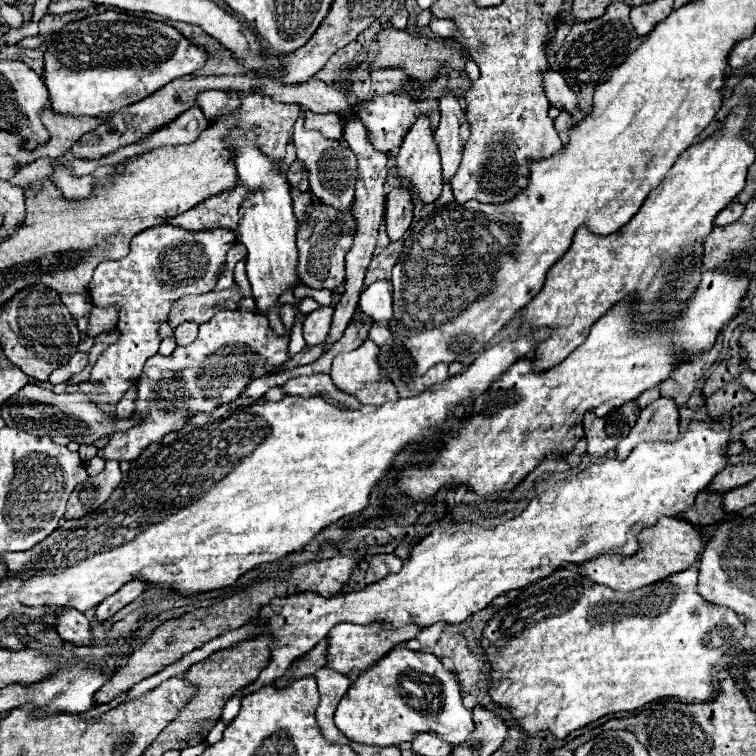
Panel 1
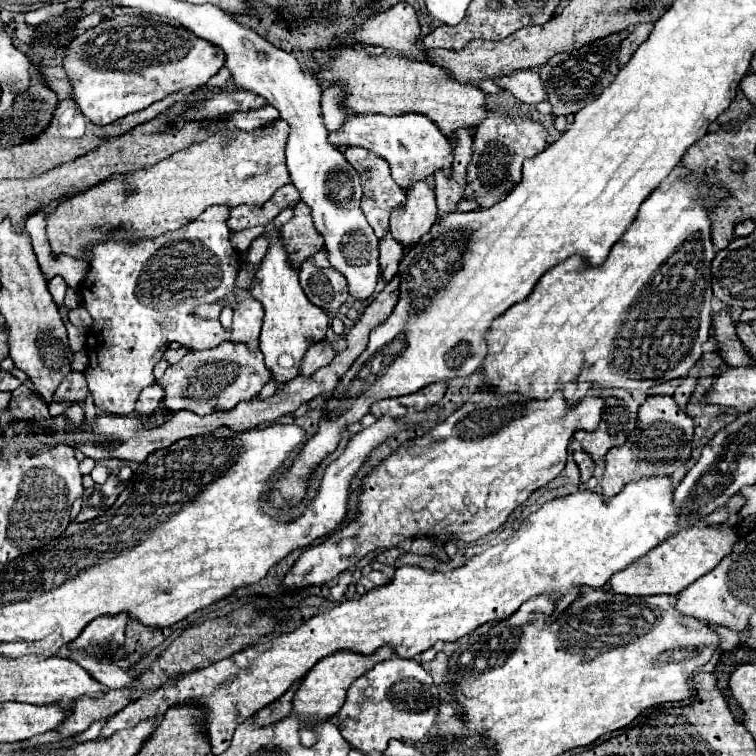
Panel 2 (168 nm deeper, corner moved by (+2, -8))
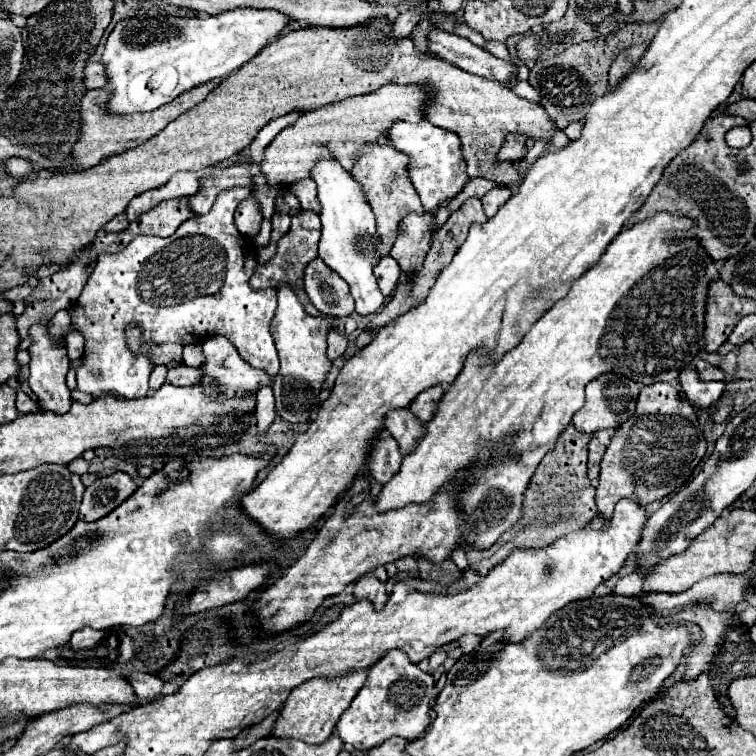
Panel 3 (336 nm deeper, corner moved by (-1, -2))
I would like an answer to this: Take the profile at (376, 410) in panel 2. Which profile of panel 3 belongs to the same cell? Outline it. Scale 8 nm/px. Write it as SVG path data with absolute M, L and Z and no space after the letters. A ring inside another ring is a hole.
M392 408L384 418L384 426L394 436L404 456L414 452L416 444L424 436L424 424L408 408Z

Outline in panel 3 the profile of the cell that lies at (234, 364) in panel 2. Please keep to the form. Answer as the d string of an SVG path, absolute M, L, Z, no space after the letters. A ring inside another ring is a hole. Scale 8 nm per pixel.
M208 338L202 342L202 354L204 354L204 362L200 366L202 370L202 378L198 382L198 386L220 386L224 390L220 390L218 394L218 402L224 402L228 398L240 398L244 394L256 394L262 386L270 386L272 378L268 372L252 368L246 360L240 358L240 354L236 352L236 348L226 342L226 338Z

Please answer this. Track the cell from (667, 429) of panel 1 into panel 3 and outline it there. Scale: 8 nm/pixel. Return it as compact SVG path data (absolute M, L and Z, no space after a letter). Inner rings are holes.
M668 382L644 386L634 416L616 428L602 458L596 488L598 514L610 518L620 498L640 498L640 502L650 504L680 490L684 482L690 480L704 454L706 440L690 402Z

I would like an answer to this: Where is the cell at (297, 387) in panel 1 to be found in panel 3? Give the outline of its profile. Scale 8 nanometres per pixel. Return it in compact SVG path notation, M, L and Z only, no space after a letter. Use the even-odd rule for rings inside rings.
M386 428L380 432L378 446L374 446L370 452L372 454L368 458L368 472L376 482L386 484L402 464L400 448Z

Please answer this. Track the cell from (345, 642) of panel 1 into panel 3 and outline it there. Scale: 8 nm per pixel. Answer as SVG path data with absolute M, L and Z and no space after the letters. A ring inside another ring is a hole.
M368 668L364 670L350 670L344 676L334 676L334 678L312 678L306 680L304 684L296 686L288 700L284 702L276 726L272 730L272 736L288 736L288 738L300 738L308 744L320 744L324 742L332 732L342 716L342 712L350 706L352 698L358 694L360 686L364 686L368 676Z

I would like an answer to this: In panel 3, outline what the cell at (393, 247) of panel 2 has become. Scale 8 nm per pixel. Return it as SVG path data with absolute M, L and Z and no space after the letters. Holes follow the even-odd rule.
M386 254L384 258L380 258L380 262L374 268L374 274L378 278L378 284L380 284L380 290L382 290L384 296L390 296L394 292L396 282L400 278L400 272L402 270L400 270L398 262L390 254Z

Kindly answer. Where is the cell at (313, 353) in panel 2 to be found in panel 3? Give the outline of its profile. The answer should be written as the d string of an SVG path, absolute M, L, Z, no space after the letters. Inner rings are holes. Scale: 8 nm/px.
M336 330L328 332L328 352L326 354L328 354L330 362L336 360L338 356L342 356L344 350L346 350L346 346L348 346L348 340L342 334L338 334Z

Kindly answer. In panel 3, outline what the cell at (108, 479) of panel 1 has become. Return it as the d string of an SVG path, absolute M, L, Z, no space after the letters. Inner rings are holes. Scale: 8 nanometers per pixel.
M114 472L110 476L98 478L92 486L86 488L84 500L80 506L80 518L86 522L98 520L120 502L124 502L136 490L136 482L126 472Z

